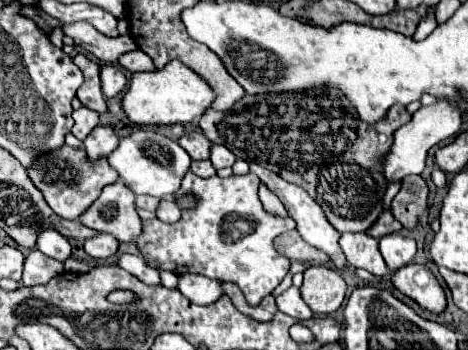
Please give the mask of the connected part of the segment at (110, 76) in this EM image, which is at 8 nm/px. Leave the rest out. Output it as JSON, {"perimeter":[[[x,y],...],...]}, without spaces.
{"perimeter":[[[103,66],[101,68],[101,88],[105,98],[115,98],[127,86],[127,78],[119,66]]]}

